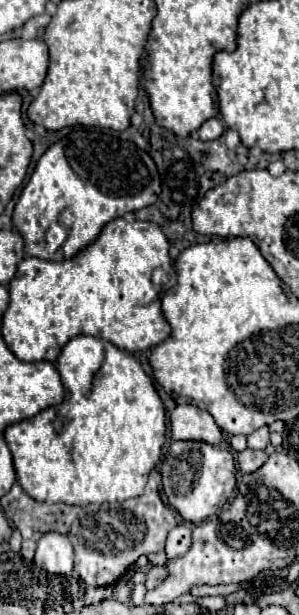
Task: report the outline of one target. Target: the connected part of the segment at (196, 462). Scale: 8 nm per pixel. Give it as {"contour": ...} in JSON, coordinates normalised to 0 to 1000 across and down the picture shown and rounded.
{"contour":[[[579,717],[545,756],[545,798],[592,834],[632,850],[672,850],[679,844],[739,831],[766,805],[786,795],[786,750],[773,733],[712,727],[672,717]]]}

